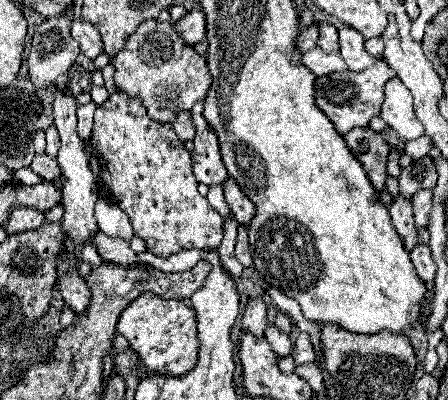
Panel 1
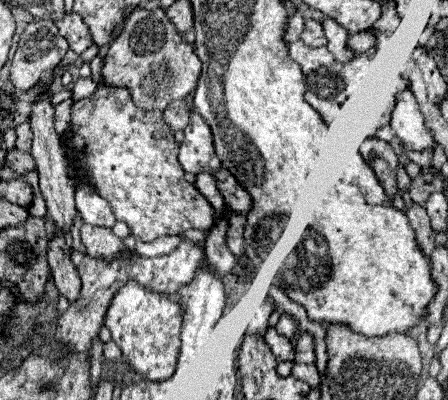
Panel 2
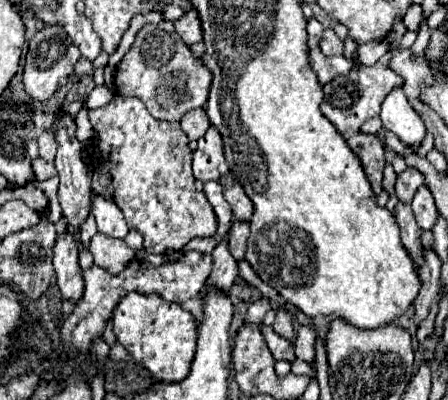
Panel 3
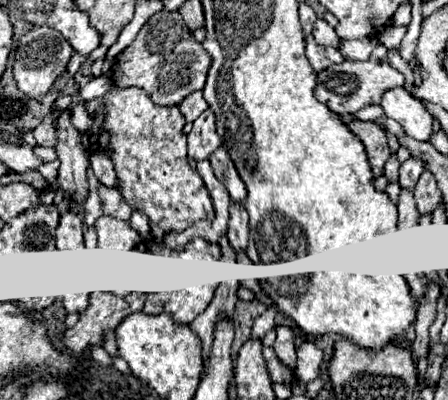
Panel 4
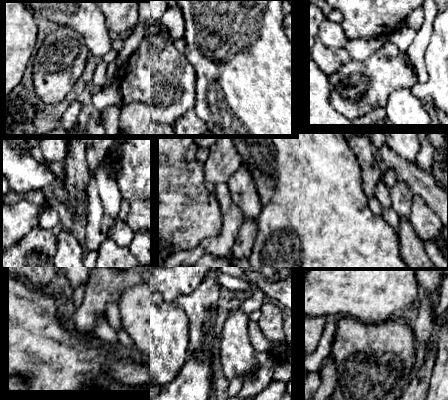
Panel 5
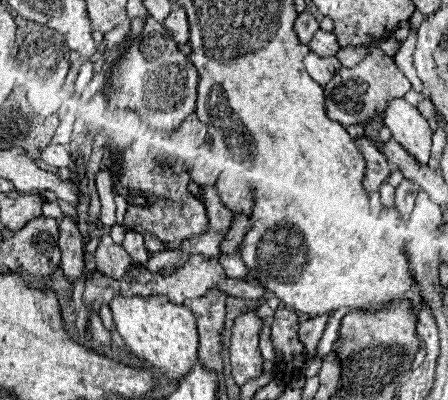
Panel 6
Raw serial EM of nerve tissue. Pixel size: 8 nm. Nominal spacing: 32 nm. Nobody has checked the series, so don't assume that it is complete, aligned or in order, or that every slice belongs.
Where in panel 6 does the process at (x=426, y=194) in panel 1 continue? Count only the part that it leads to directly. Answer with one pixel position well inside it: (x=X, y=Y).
(x=426, y=217)

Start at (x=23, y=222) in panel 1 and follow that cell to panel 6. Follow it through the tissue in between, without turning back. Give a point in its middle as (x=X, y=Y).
(x=16, y=212)

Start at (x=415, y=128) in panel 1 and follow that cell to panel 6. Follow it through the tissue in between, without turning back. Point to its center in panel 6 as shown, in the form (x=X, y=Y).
(x=406, y=124)

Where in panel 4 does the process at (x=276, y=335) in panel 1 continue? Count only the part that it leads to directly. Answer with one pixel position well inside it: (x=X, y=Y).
(x=278, y=373)

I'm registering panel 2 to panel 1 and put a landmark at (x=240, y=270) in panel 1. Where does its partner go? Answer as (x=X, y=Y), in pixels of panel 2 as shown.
(x=231, y=262)

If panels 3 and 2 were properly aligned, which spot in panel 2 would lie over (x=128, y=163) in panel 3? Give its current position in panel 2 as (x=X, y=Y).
(x=108, y=155)

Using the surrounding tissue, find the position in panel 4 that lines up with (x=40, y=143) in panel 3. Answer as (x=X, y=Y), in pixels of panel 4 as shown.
(x=37, y=131)

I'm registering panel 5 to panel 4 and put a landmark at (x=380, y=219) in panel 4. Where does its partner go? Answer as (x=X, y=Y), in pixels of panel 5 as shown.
(x=382, y=239)

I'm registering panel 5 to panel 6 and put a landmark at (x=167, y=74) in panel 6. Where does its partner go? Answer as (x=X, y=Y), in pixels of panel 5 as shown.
(x=163, y=70)

